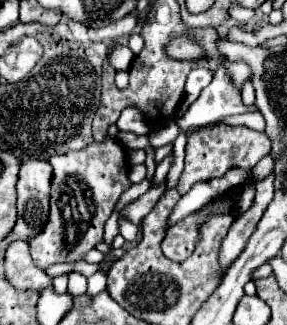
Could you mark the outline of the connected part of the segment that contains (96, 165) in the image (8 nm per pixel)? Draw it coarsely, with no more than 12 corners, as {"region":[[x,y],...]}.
{"region":[[110,135],[52,155],[40,269],[84,259],[132,185]]}

